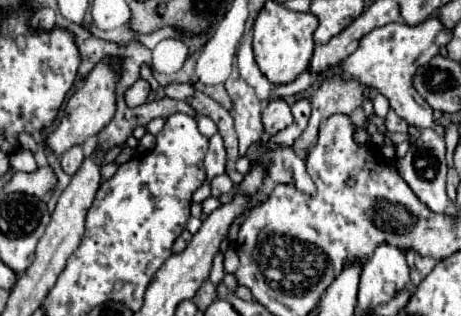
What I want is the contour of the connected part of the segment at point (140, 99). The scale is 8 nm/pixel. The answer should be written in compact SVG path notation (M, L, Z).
M139 79L125 91L125 103L127 107L139 107L149 99L149 83L145 79Z

